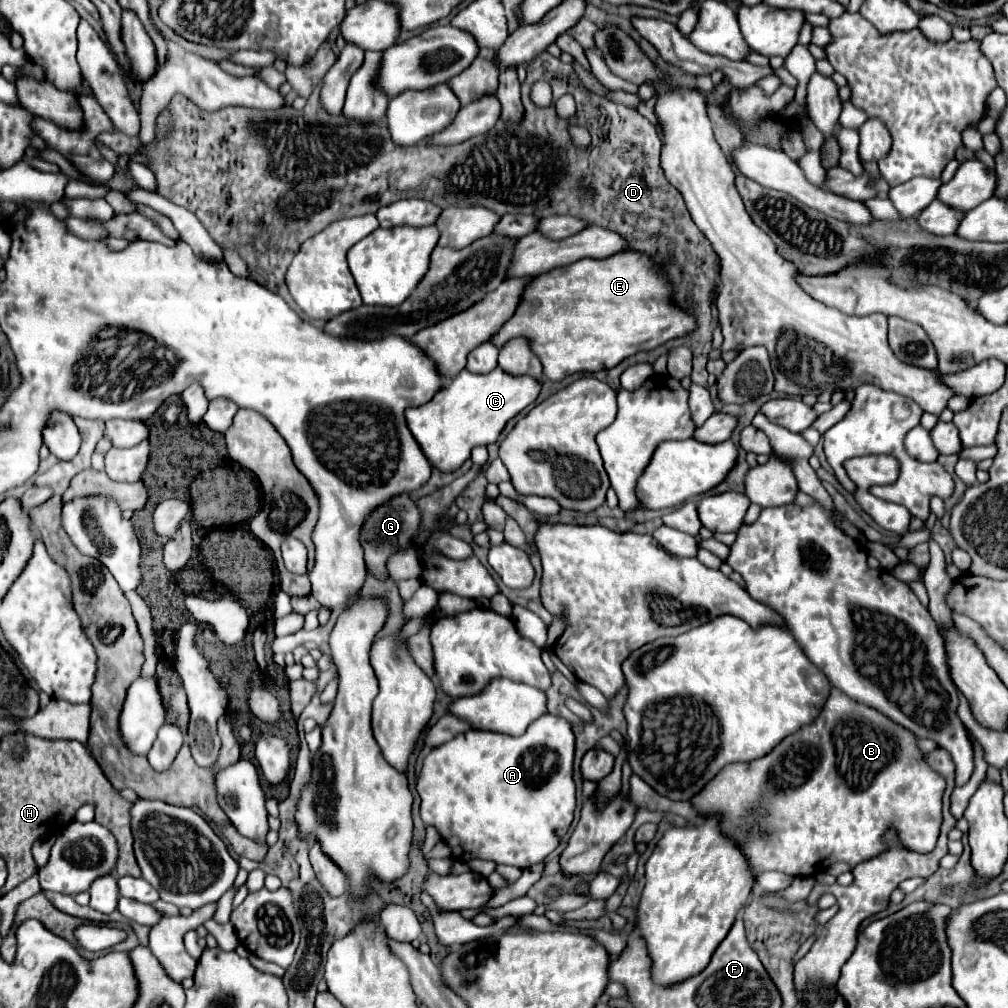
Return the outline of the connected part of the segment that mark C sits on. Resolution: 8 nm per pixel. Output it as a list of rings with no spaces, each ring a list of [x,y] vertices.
[[[500,366],[490,374],[472,374],[462,370],[430,402],[406,410],[408,428],[424,450],[426,458],[442,472],[458,470],[470,458],[474,446],[488,446],[498,440],[506,422],[518,416],[540,394],[542,382],[532,376],[510,376]]]

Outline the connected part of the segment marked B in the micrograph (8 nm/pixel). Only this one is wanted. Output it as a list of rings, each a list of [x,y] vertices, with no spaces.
[[[832,688],[814,724],[802,726],[796,734],[784,738],[764,758],[728,764],[692,804],[700,814],[722,812],[724,834],[742,846],[756,872],[778,870],[790,876],[814,876],[820,868],[826,870],[836,862],[856,866],[880,856],[886,850],[884,834],[888,830],[896,832],[900,846],[906,850],[934,850],[938,824],[942,824],[944,790],[946,780],[924,762],[924,754],[918,750],[918,738],[910,730]]]

